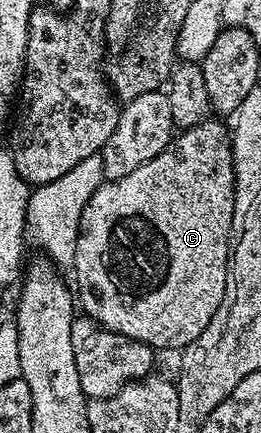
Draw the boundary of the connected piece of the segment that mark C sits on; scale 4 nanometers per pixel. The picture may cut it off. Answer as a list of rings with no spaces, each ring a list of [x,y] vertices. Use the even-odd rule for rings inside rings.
[[[203,119],[190,129],[184,129],[174,138],[174,147],[168,147],[162,153],[158,153],[152,161],[129,171],[124,177],[104,180],[98,189],[95,189],[83,207],[83,213],[79,219],[79,238],[75,244],[75,285],[77,290],[77,301],[82,312],[92,322],[98,323],[102,328],[111,329],[120,333],[122,337],[132,337],[134,341],[143,341],[150,345],[152,350],[175,349],[182,350],[205,327],[209,327],[209,319],[217,311],[221,299],[225,295],[225,283],[227,282],[227,258],[229,256],[229,217],[215,206],[215,168],[219,165],[219,148],[226,146],[229,141],[229,133],[215,121]]]

